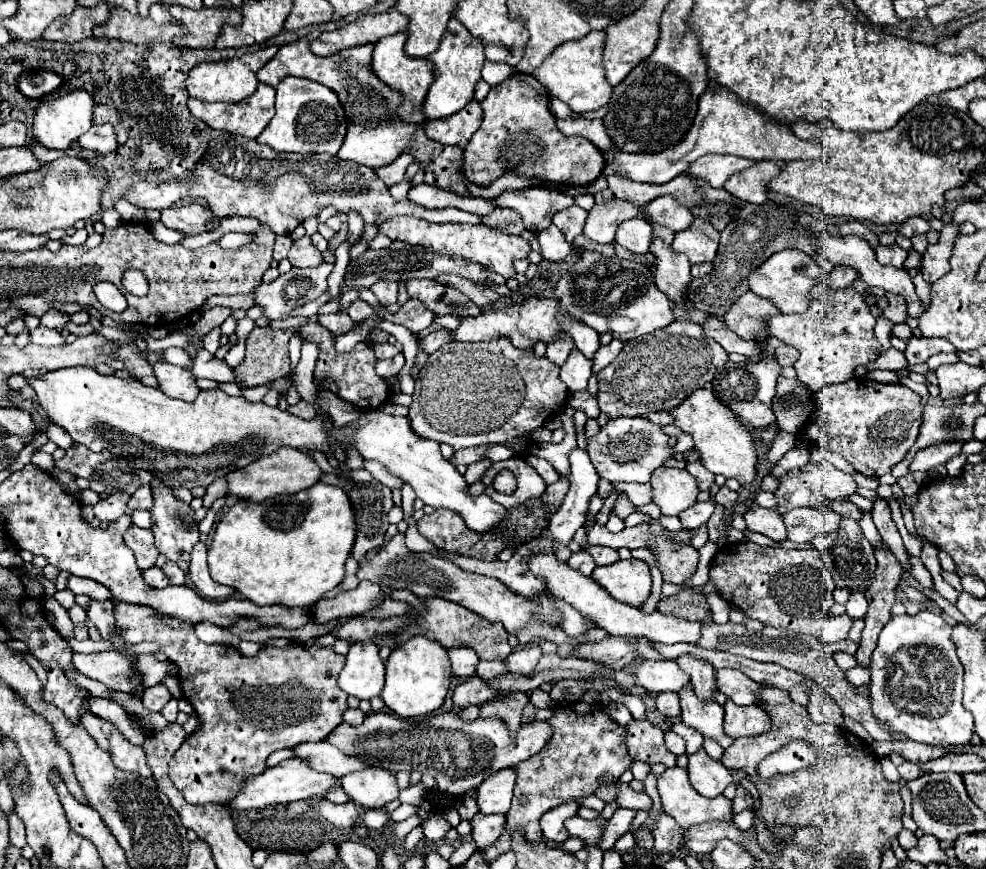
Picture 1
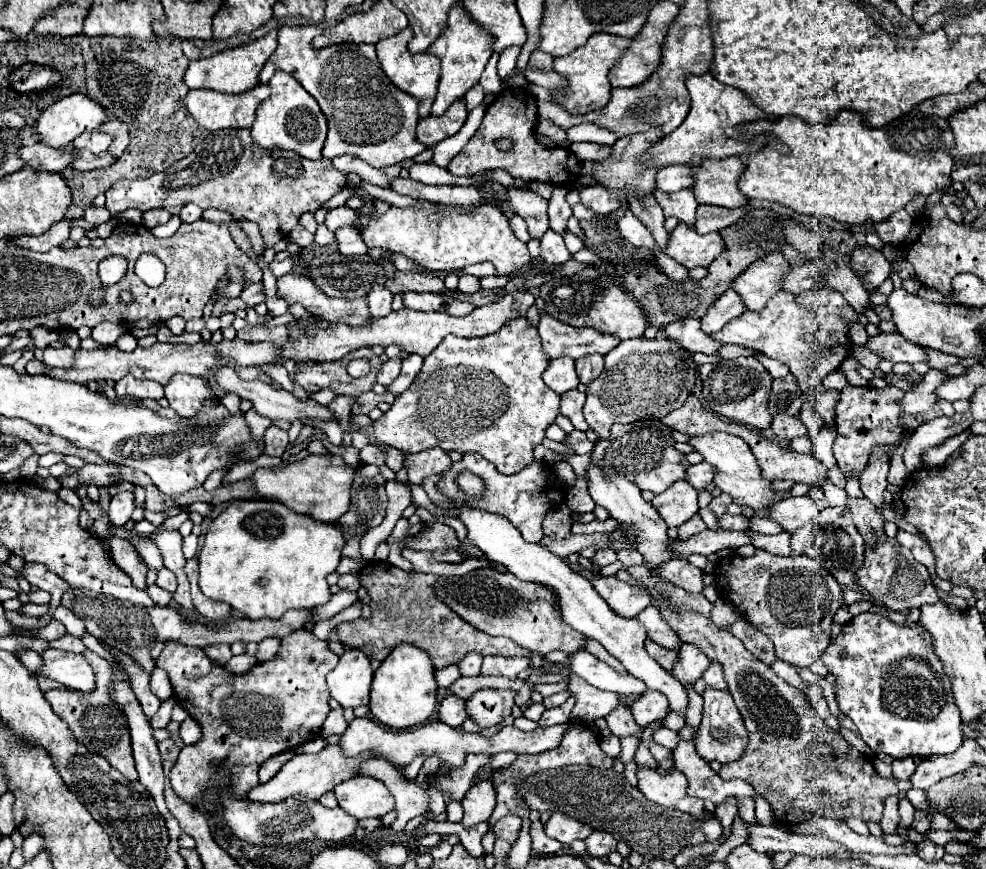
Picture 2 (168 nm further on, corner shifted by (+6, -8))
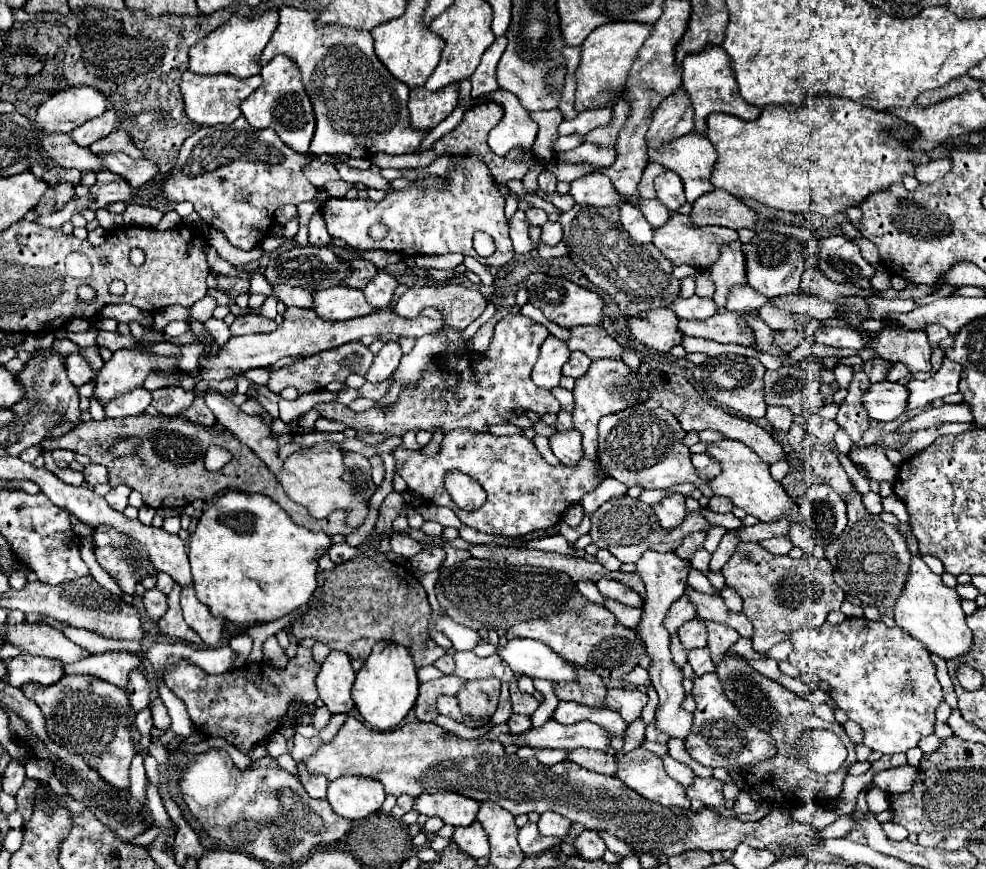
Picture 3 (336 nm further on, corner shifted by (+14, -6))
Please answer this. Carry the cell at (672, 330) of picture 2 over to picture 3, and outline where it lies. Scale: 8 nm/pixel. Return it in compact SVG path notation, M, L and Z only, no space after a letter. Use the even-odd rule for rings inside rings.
M652 310L648 314L638 314L628 318L628 328L634 338L642 344L656 348L658 352L670 352L674 346L682 344L684 334L680 334L676 314L666 310Z

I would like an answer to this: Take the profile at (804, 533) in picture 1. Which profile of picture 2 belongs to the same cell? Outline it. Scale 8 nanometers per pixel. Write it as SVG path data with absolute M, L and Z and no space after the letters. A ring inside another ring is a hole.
M754 516L752 522L748 522L748 530L760 532L760 534L778 534L780 532L780 526L774 520L770 520L770 518Z

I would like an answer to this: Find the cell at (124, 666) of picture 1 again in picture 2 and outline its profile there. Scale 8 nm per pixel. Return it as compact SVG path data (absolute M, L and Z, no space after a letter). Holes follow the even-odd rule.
M46 650L42 652L42 660L44 664L32 674L36 680L48 678L72 690L82 690L82 692L92 690L94 676L84 656L64 650Z

